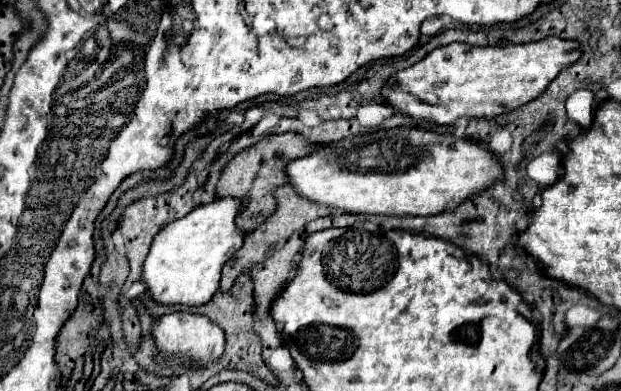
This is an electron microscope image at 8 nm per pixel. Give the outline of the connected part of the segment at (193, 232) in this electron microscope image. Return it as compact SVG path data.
M216 199L208 205L192 209L186 217L166 223L154 237L150 253L142 265L142 283L146 283L146 293L150 293L154 303L160 305L204 305L218 291L218 281L224 263L240 249L244 243L244 233L236 231L234 217L240 205L236 199Z

